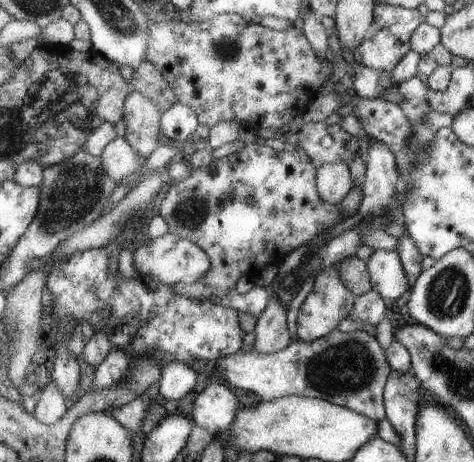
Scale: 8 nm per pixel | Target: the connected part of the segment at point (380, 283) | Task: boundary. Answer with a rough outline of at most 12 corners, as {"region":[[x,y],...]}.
{"region":[[395,250],[365,263],[372,290],[395,301],[409,288]]}

